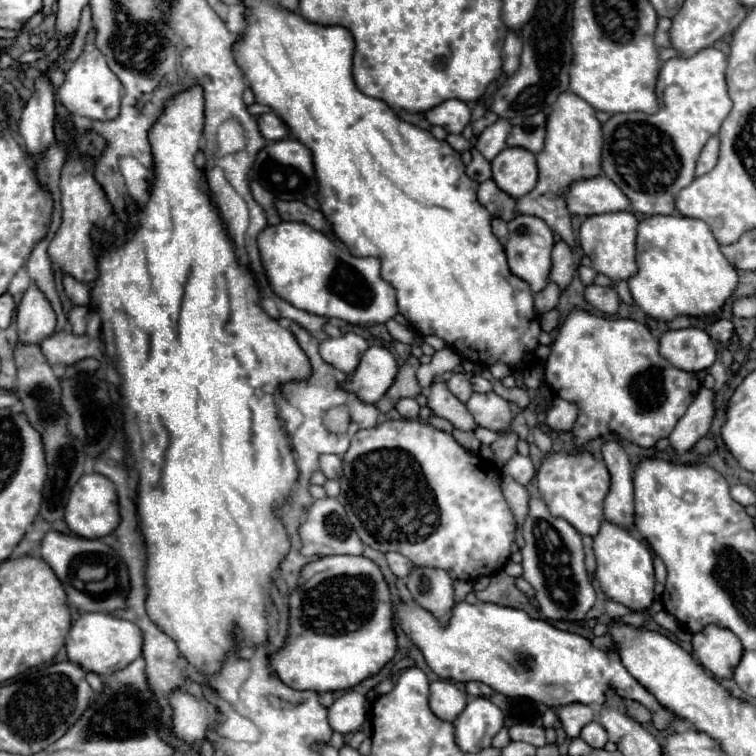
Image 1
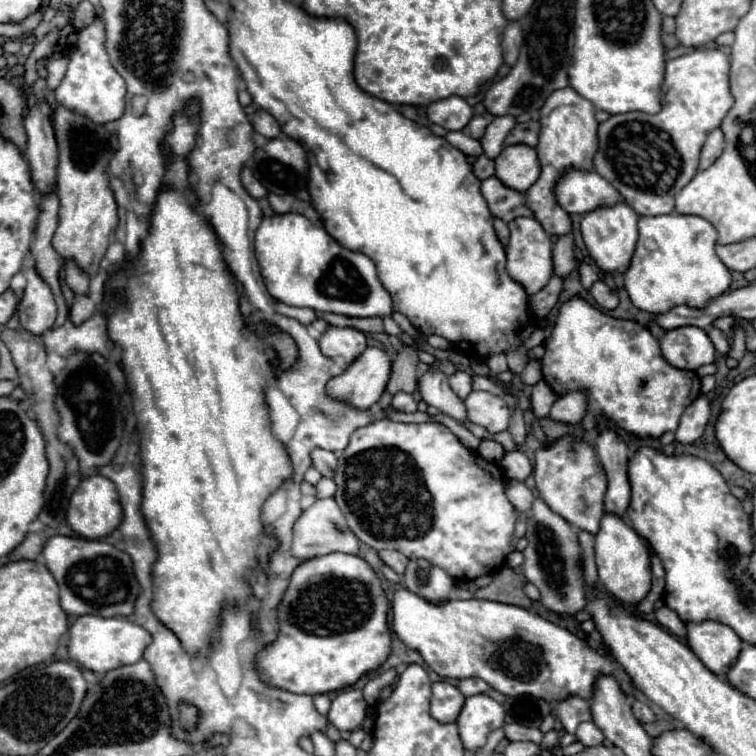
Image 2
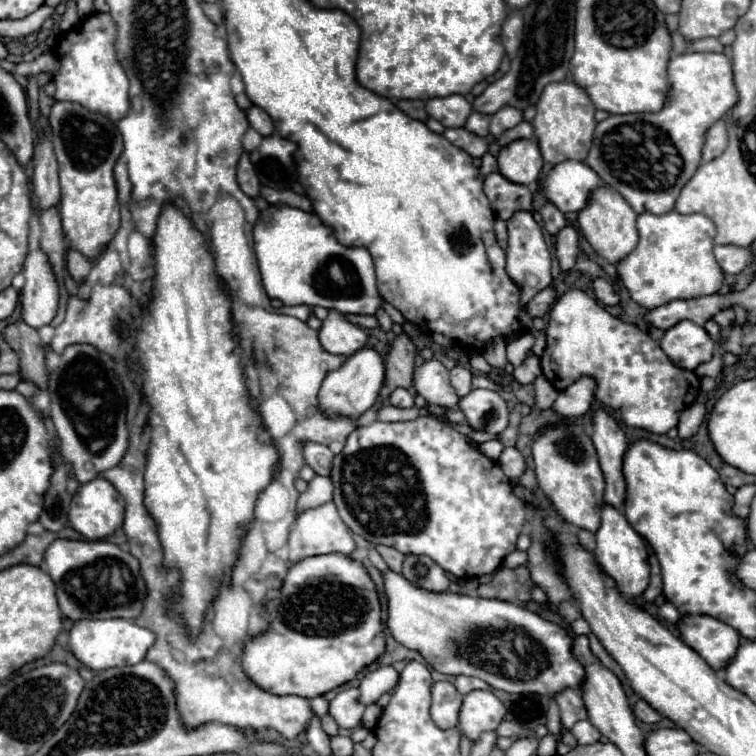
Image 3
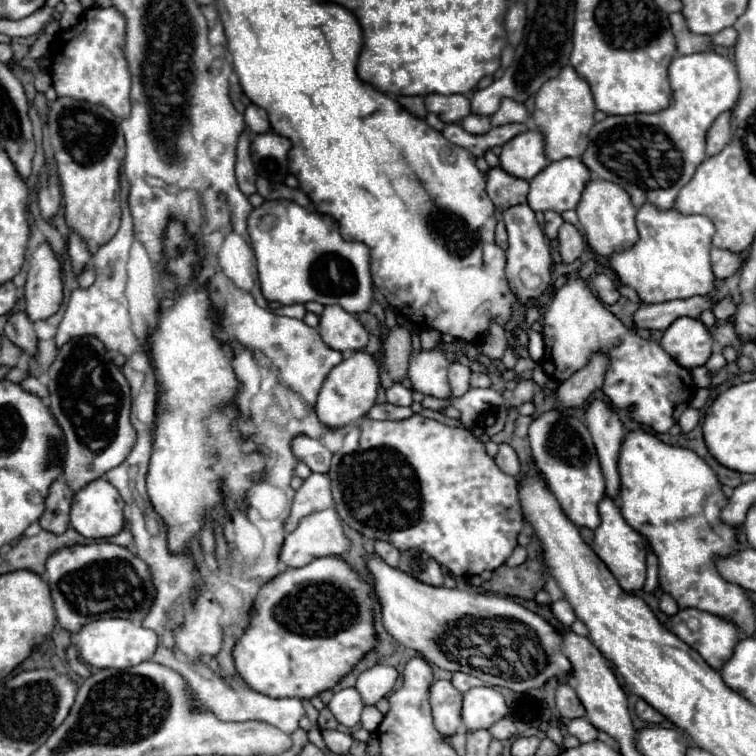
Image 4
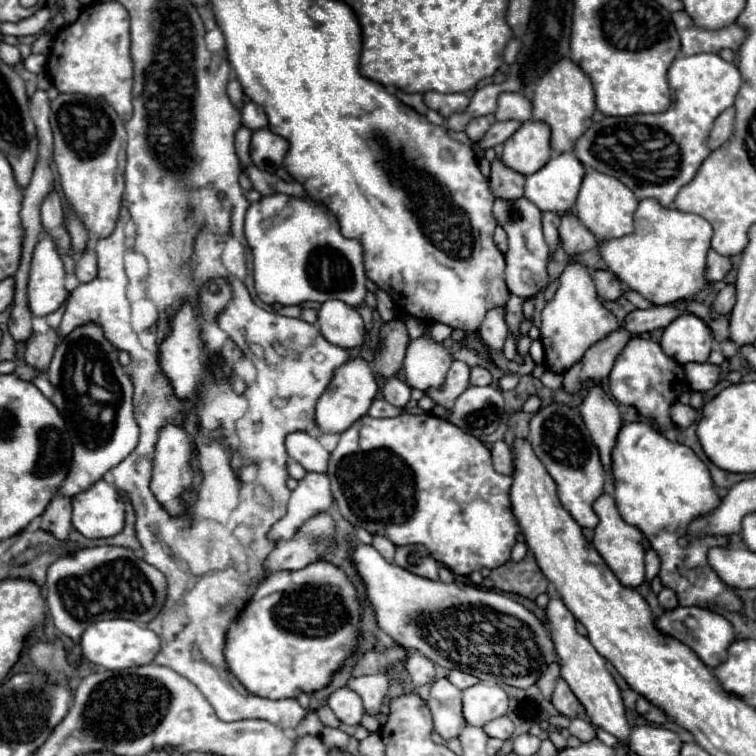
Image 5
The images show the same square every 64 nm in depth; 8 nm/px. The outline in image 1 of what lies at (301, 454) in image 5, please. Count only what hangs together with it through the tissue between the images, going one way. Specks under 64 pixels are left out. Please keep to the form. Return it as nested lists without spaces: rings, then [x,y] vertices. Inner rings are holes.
[[[334,454],[320,456],[320,470],[322,470],[328,478],[338,480],[338,478],[342,476],[342,460],[340,460],[340,456],[334,456]]]

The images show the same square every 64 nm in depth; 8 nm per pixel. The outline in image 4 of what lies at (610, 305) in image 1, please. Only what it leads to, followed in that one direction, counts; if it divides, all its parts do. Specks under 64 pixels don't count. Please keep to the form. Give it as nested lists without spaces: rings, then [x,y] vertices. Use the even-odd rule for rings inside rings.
[[[596,274],[594,280],[592,280],[592,284],[594,284],[594,290],[598,292],[598,298],[600,298],[604,304],[614,304],[614,302],[620,298],[618,288],[614,286],[614,282],[612,282],[610,276],[606,276],[606,274]]]

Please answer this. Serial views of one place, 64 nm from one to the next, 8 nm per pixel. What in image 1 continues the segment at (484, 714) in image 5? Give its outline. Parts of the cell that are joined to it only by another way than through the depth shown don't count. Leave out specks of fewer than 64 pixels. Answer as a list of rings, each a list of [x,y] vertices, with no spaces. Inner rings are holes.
[[[472,698],[454,720],[456,744],[462,752],[480,752],[492,746],[494,734],[504,726],[504,714],[488,698]]]

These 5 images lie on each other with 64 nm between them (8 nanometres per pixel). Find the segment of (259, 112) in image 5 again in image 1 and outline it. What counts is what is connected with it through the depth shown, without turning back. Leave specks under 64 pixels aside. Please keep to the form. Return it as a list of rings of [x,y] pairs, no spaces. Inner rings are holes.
[[[268,112],[268,114],[258,116],[258,126],[260,126],[262,136],[266,140],[270,140],[270,142],[278,142],[278,140],[282,140],[282,138],[288,136],[286,124],[274,112]]]

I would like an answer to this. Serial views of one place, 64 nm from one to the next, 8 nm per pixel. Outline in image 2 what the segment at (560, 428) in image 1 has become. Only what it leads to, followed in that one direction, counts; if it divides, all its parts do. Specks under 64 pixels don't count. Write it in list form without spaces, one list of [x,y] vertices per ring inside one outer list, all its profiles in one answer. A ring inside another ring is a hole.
[[[570,392],[554,402],[550,410],[550,420],[562,424],[578,424],[584,418],[584,412],[586,412],[586,396],[582,392]]]

